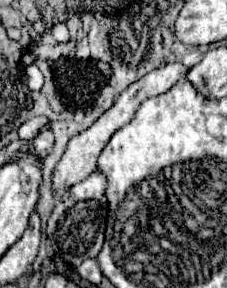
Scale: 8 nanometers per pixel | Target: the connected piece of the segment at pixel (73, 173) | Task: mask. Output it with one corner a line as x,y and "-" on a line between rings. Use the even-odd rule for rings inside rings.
177,62
177,64
167,64
167,66
163,66
163,68
157,68
157,70
149,72
149,74
143,76
141,80
133,82
133,84
115,100
115,104
113,104
105,114
101,114
87,130
75,134
75,136
69,140
69,144
67,144
61,160
57,162
57,166
55,166
55,170
53,170
53,176
51,176
53,194
59,198
67,188
71,188
71,184
77,184
79,180
83,180
83,178
87,178
91,172
95,172
95,170
97,170
97,158
99,158
101,150
105,148
105,144
109,142
109,138
111,138
121,126
125,126
125,124
135,116
135,110
139,108
139,104
141,104
145,98
159,96
159,94
167,92
175,82
179,82
181,78
185,78
185,74
187,74
187,68
185,68
183,64
179,64
179,62

